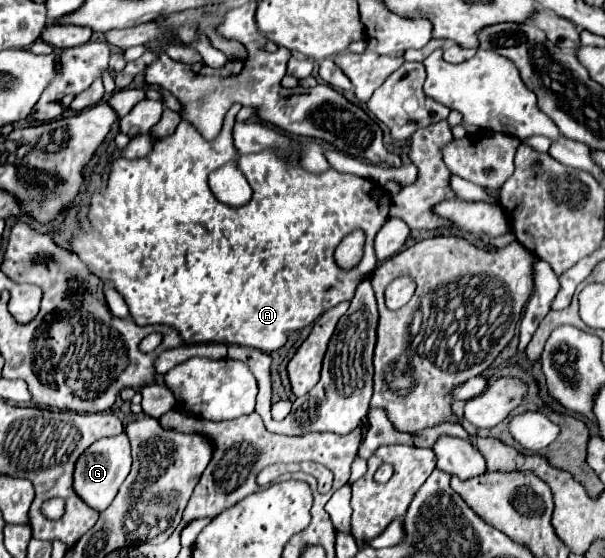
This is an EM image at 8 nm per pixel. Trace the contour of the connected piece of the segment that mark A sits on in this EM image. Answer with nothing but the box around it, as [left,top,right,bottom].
[71,105,391,353]

